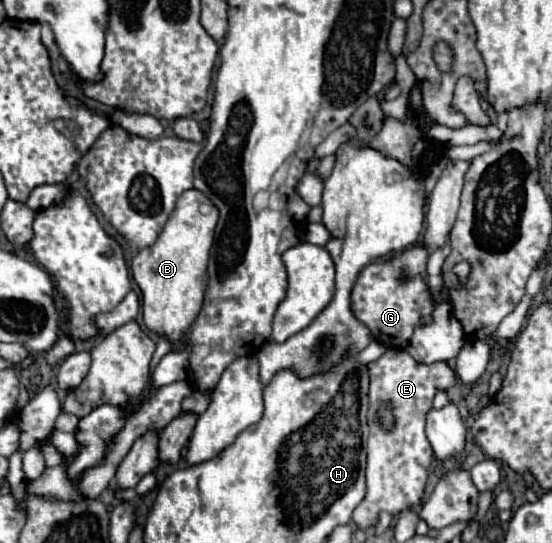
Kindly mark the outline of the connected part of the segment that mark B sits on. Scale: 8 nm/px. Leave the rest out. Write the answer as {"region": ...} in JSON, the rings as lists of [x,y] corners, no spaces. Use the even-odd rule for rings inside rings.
{"region":[[[195,188],[183,192],[177,200],[175,212],[173,216],[167,220],[163,232],[159,234],[157,242],[151,248],[141,250],[131,264],[131,272],[135,282],[141,288],[143,294],[143,320],[145,326],[151,332],[157,334],[165,334],[171,342],[173,348],[181,346],[181,338],[183,334],[189,330],[189,326],[193,324],[195,316],[199,314],[201,306],[203,306],[203,288],[207,288],[207,260],[213,248],[213,240],[215,240],[215,224],[219,222],[219,208],[215,208],[215,204],[211,204],[211,200],[207,200],[207,196],[203,192],[195,192]]]}

